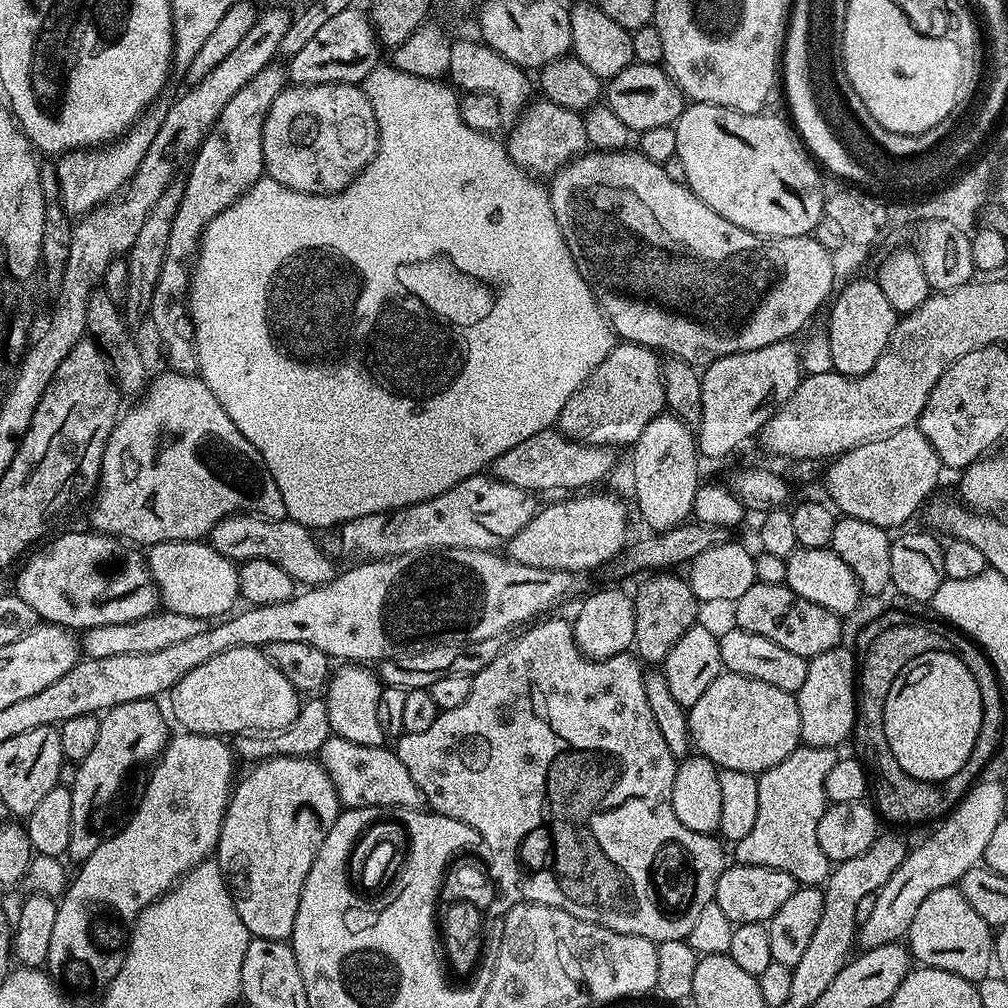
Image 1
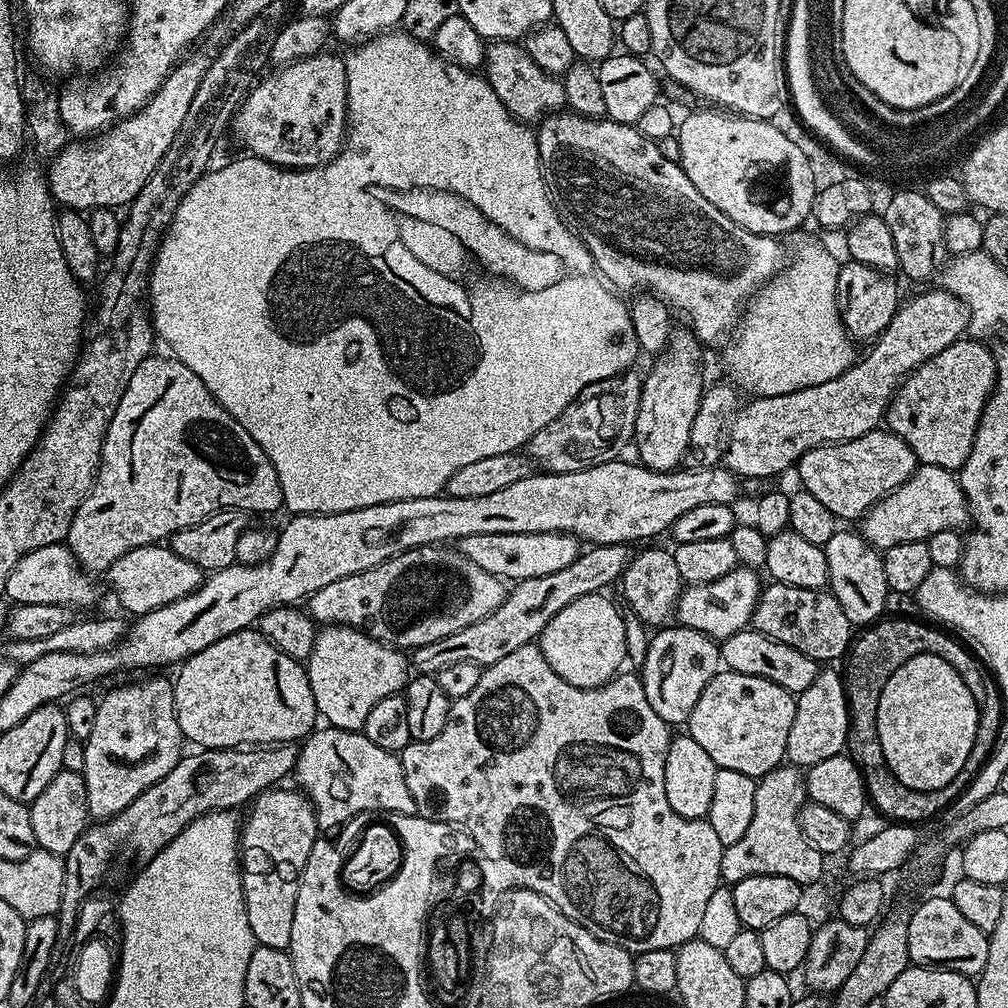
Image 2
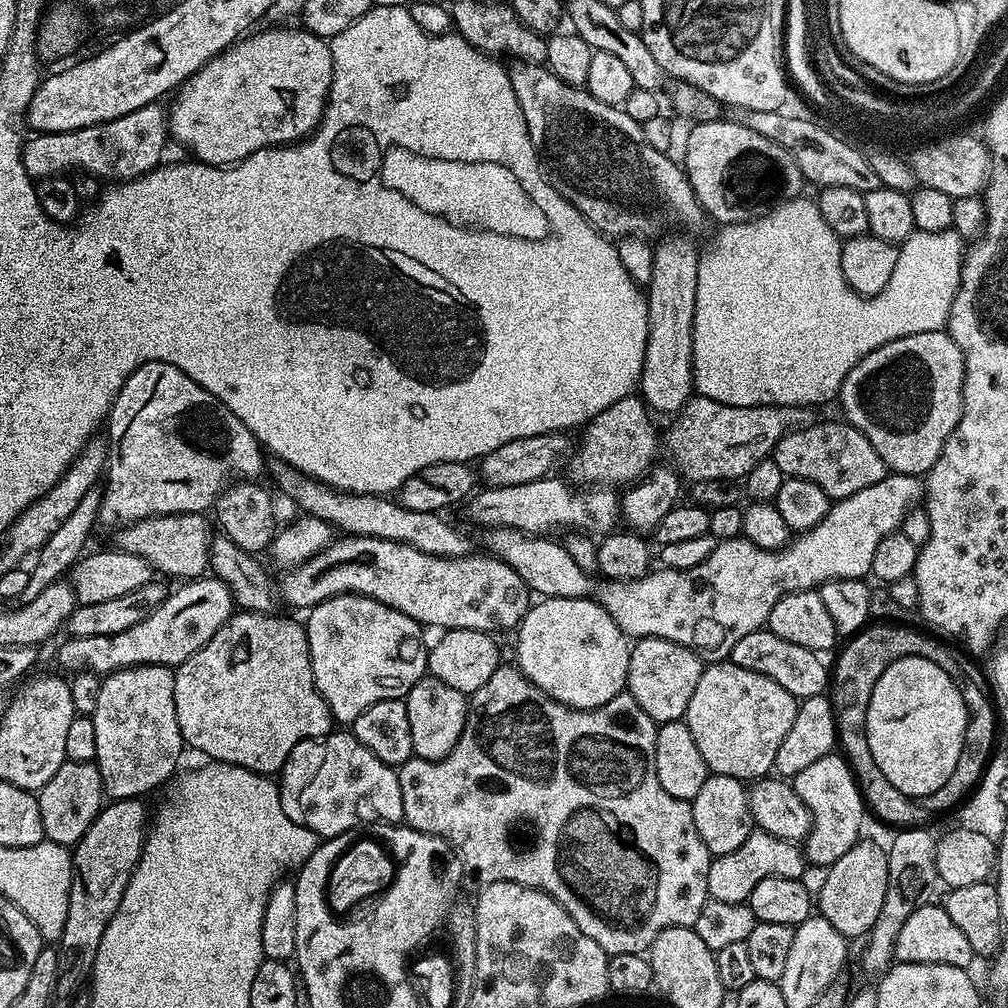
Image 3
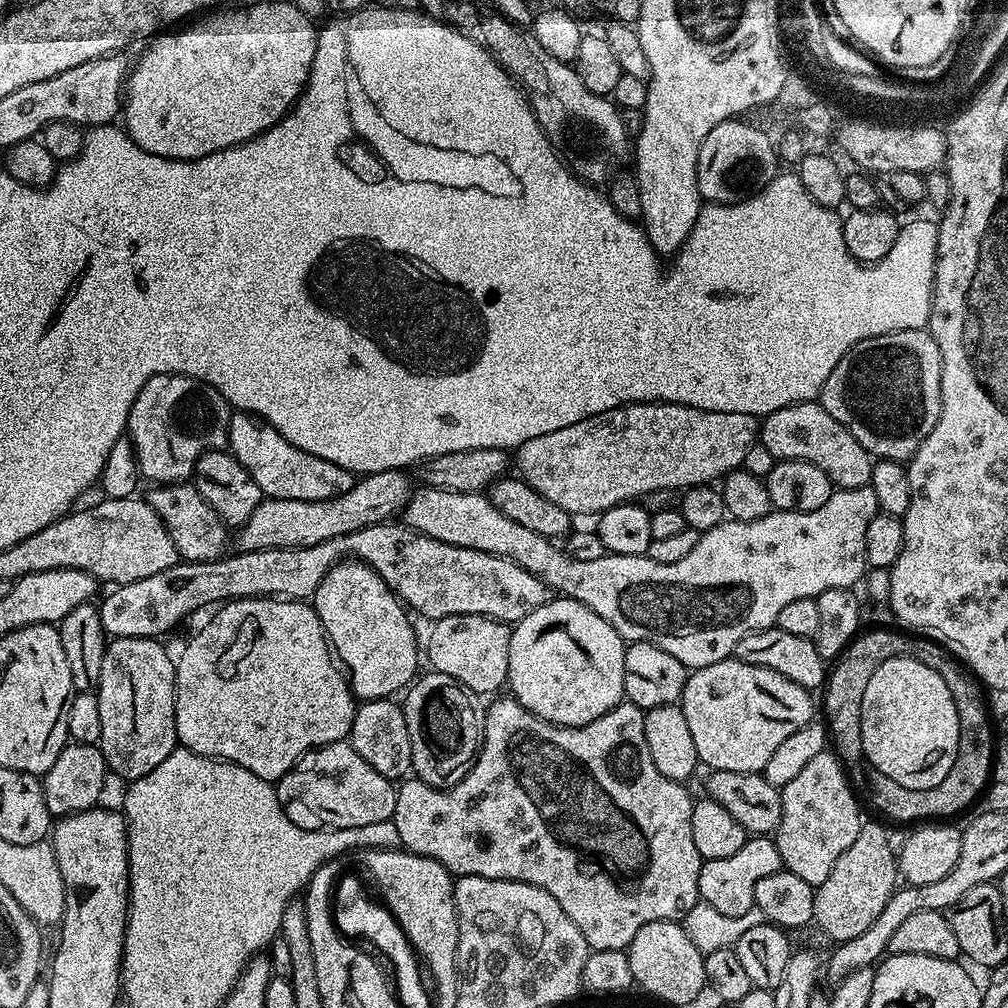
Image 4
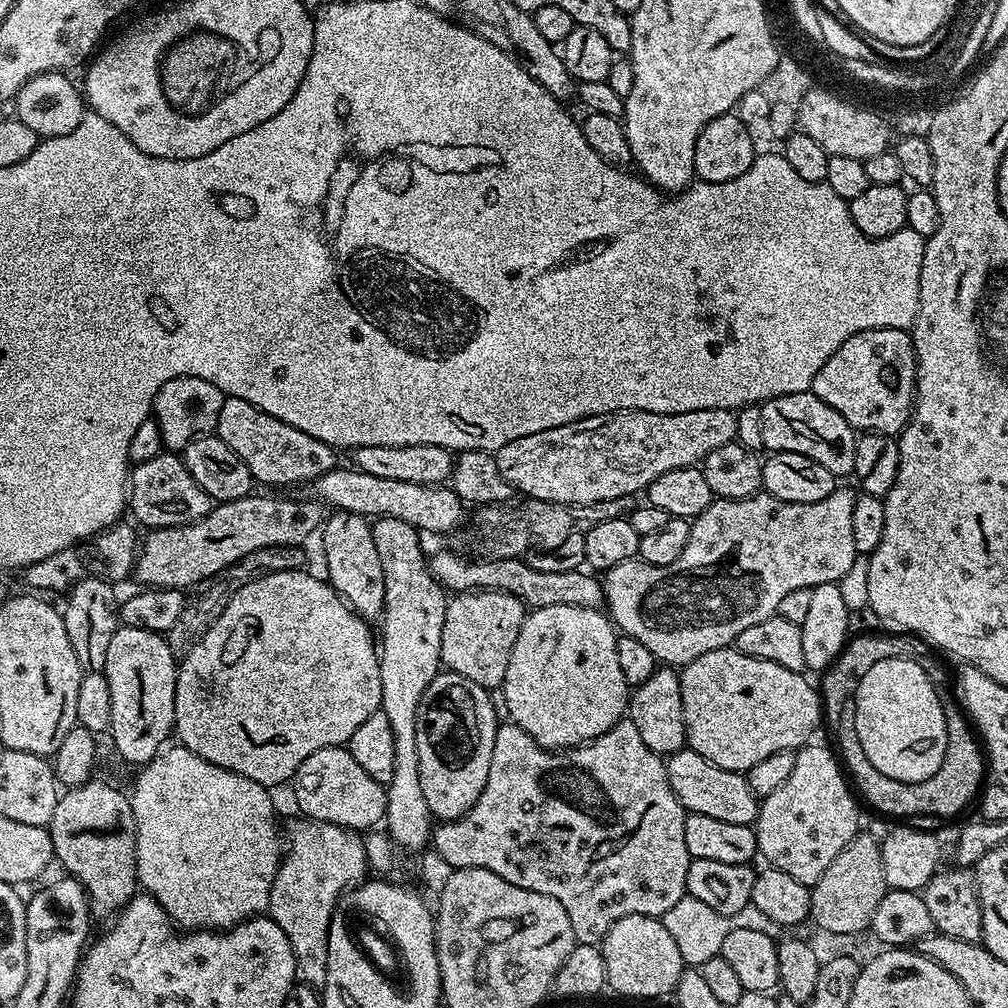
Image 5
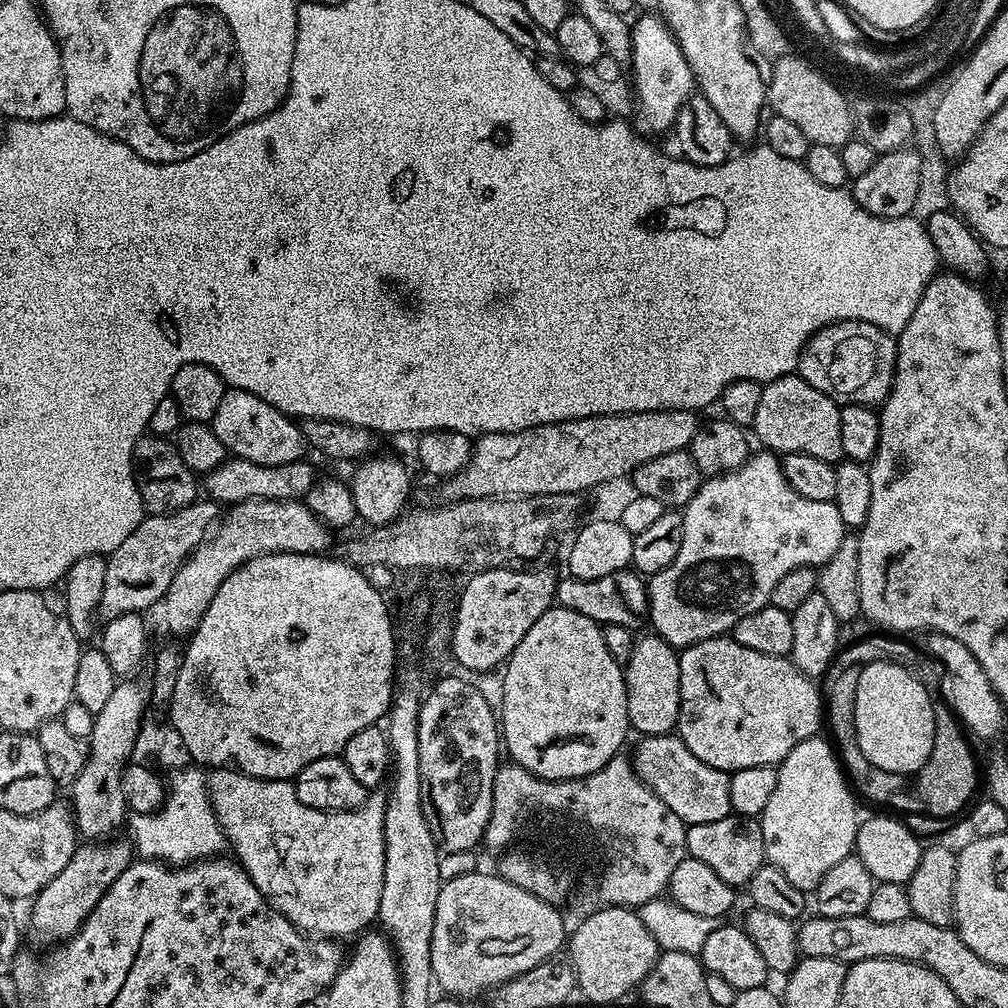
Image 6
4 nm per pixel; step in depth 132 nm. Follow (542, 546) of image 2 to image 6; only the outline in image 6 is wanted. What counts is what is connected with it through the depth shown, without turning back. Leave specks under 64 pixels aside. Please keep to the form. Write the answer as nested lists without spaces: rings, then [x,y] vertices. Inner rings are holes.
[[[228,388],[222,402],[218,402],[218,410],[214,410],[210,423],[214,434],[218,434],[218,442],[222,442],[224,449],[233,457],[241,460],[258,462],[262,466],[282,466],[301,459],[306,452],[299,423],[285,412],[270,406],[270,402],[262,402],[262,398],[246,390]]]

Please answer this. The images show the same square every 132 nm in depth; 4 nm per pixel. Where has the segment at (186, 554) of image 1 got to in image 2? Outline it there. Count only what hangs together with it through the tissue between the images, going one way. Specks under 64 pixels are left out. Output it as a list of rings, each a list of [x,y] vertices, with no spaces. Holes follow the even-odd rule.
[[[163,543],[138,546],[118,562],[111,564],[106,579],[112,583],[116,591],[116,600],[124,608],[132,611],[133,617],[146,614],[150,610],[158,610],[170,602],[178,602],[178,598],[186,598],[186,594],[196,591],[204,583],[205,573],[194,562],[186,562],[186,558],[178,558],[170,546]]]

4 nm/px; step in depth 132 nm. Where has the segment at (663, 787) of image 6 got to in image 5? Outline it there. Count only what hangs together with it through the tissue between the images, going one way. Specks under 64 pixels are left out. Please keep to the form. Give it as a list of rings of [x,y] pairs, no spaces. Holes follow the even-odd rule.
[[[687,746],[667,757],[666,763],[670,790],[674,790],[685,813],[707,814],[722,822],[755,825],[756,816],[760,812],[760,800],[754,790],[750,790],[747,775],[722,770],[722,766],[714,766],[714,762],[702,758],[702,754]]]

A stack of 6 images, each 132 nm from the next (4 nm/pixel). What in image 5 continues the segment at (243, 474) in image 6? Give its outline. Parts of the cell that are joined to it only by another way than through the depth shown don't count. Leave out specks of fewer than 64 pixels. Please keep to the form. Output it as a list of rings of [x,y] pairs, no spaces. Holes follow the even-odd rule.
[[[337,466],[331,468],[326,474],[309,480],[307,484],[303,485],[303,495],[307,499],[323,502],[332,510],[353,512],[365,518],[389,516],[414,526],[424,534],[427,534],[427,532],[452,531],[452,533],[455,533],[465,519],[466,505],[464,501],[459,500],[451,487],[425,486],[423,484],[411,484],[410,482],[390,482],[386,478],[374,478],[374,474],[361,472],[355,466],[347,467]]]

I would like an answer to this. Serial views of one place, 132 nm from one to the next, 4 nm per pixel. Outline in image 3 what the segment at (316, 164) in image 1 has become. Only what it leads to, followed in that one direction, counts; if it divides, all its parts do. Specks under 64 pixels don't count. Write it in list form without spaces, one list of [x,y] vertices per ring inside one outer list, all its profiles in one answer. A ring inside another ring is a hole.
[[[268,26],[265,32],[245,35],[180,85],[172,109],[169,107],[166,112],[167,131],[173,141],[189,148],[199,163],[236,164],[263,148],[294,144],[311,136],[320,125],[332,81],[332,50],[325,37],[305,32],[300,26],[288,27]]]

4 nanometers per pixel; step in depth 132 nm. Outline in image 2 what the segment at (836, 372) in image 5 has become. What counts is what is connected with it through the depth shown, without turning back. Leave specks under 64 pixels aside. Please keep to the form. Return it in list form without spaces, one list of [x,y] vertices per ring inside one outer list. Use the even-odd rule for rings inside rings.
[[[976,338],[956,340],[950,346],[946,346],[946,350],[934,354],[934,358],[922,362],[913,372],[909,372],[900,381],[899,388],[888,401],[887,431],[902,438],[902,442],[906,442],[910,450],[914,450],[920,464],[942,466],[946,470],[956,472],[966,462],[974,446],[974,434],[984,413],[988,395],[996,385],[996,357],[993,349],[991,347],[988,349],[984,344],[987,343]]]

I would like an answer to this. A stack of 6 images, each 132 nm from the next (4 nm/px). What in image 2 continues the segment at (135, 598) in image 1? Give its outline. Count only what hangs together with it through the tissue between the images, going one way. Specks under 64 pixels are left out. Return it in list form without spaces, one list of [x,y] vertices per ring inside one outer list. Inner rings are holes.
[[[61,542],[50,546],[38,546],[38,550],[30,550],[26,558],[21,558],[18,566],[10,570],[10,578],[6,578],[6,590],[3,595],[13,605],[50,602],[80,609],[96,600],[96,588],[92,585],[92,580],[93,577],[81,568],[67,543]]]

